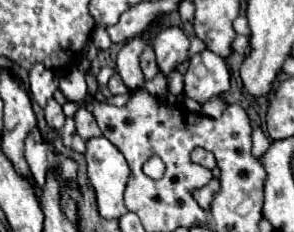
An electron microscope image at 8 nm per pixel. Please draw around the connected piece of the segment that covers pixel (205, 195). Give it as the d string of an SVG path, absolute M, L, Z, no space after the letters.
M213 180L213 182L209 182L207 186L193 190L193 192L191 192L191 196L197 200L197 204L199 204L201 208L207 208L207 206L211 204L213 196L217 194L217 190L219 190L219 180Z

